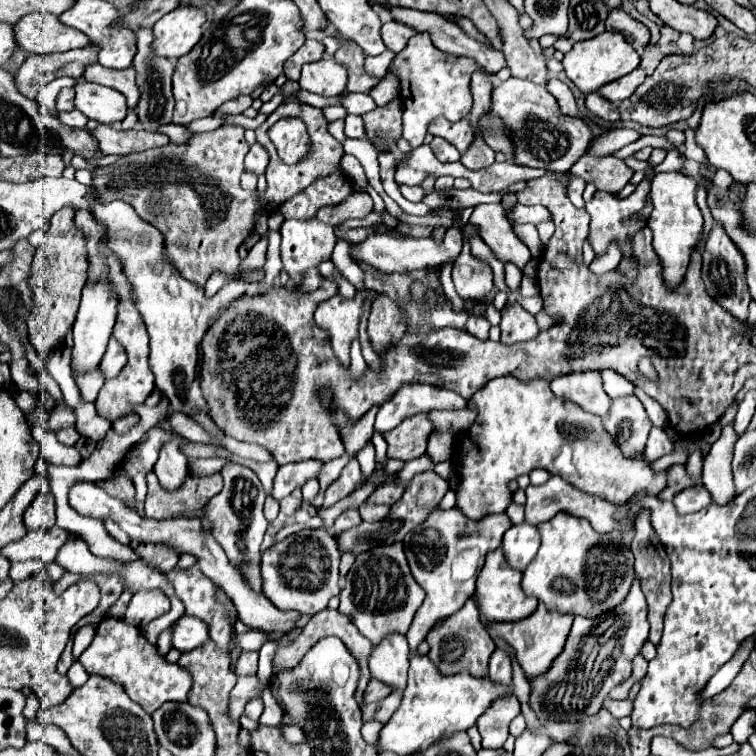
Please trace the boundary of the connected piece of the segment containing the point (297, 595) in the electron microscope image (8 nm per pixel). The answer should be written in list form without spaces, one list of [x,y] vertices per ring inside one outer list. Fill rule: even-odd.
[[[302,529],[296,537],[286,537],[262,553],[262,589],[278,609],[296,609],[300,613],[318,613],[340,593],[340,551],[336,535],[328,529]]]

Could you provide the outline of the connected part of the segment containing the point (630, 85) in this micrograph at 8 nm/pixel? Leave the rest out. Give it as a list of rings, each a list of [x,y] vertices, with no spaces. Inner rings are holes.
[[[638,67],[638,69],[634,69],[632,73],[620,77],[618,81],[606,83],[604,87],[600,87],[598,93],[600,93],[604,99],[612,101],[612,103],[620,103],[620,101],[628,99],[628,97],[634,93],[634,89],[636,89],[644,79],[646,79],[646,75],[644,75],[644,71]]]

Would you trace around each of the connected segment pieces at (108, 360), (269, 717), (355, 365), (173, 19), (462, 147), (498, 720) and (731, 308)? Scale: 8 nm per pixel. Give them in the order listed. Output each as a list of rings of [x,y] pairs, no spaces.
[[[112,337],[110,343],[108,343],[108,349],[106,349],[106,355],[102,357],[102,363],[100,363],[100,371],[106,379],[114,379],[122,367],[126,365],[126,351],[124,347]]]
[[[267,685],[263,690],[262,701],[264,710],[259,719],[260,724],[266,726],[280,725],[282,723],[282,717],[284,717],[284,711],[282,711],[282,707],[278,705],[278,701],[272,696],[270,685]]]
[[[359,338],[354,339],[350,351],[350,367],[349,370],[354,377],[360,377],[367,369],[367,364],[362,356]]]
[[[178,7],[166,13],[152,27],[152,53],[166,59],[180,59],[182,55],[188,55],[202,37],[204,21],[204,11],[198,7]]]
[[[436,119],[430,123],[428,131],[436,137],[450,141],[460,153],[464,153],[470,147],[470,143],[474,141],[474,131],[472,131],[472,125],[468,123],[468,119],[460,119],[456,123],[450,123],[446,119]]]
[[[514,693],[504,695],[502,699],[494,699],[494,703],[486,709],[484,717],[476,721],[476,727],[482,735],[482,747],[498,749],[508,739],[508,725],[520,713],[520,701]]]
[[[716,225],[710,231],[710,237],[708,237],[708,243],[704,247],[702,257],[704,257],[702,279],[706,283],[708,295],[714,297],[736,319],[746,321],[746,317],[748,317],[748,303],[752,301],[750,291],[748,291],[748,283],[744,279],[746,263],[744,263],[744,255],[740,255],[740,249],[736,247],[736,243],[732,243],[732,239],[728,239],[728,235],[726,235],[722,225]]]

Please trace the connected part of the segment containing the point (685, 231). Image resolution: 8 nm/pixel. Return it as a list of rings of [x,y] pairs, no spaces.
[[[682,171],[656,173],[652,179],[654,209],[648,217],[648,227],[654,233],[654,251],[658,253],[664,265],[662,277],[670,287],[676,287],[678,281],[684,277],[690,261],[690,249],[696,247],[700,241],[704,219],[696,205],[696,187],[698,187],[698,181],[694,177],[684,175]]]

